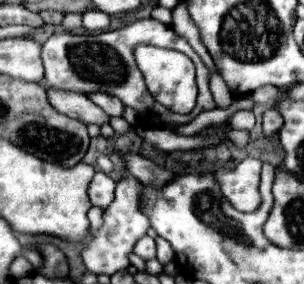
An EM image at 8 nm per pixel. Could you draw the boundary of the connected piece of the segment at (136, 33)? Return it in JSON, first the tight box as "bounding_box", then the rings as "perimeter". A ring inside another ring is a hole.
{"bounding_box":[42,18,216,128],"perimeter":[[[154,18],[138,20],[134,24],[126,24],[118,30],[112,32],[102,32],[102,34],[90,34],[90,36],[76,36],[68,32],[54,32],[44,44],[42,44],[42,62],[44,62],[44,80],[52,88],[68,88],[76,92],[108,92],[112,96],[118,96],[124,100],[126,106],[134,108],[140,116],[140,122],[144,126],[164,126],[170,128],[174,122],[190,122],[194,120],[202,110],[212,110],[216,108],[214,98],[209,88],[210,72],[200,60],[200,56],[190,48],[190,44],[172,32],[170,26],[156,22]],[[136,44],[152,44],[160,48],[174,48],[178,52],[184,52],[194,60],[196,69],[196,84],[198,96],[196,106],[190,114],[176,114],[168,112],[166,106],[156,102],[148,88],[144,86],[144,78],[140,76],[140,70],[134,64],[132,48]]]}

